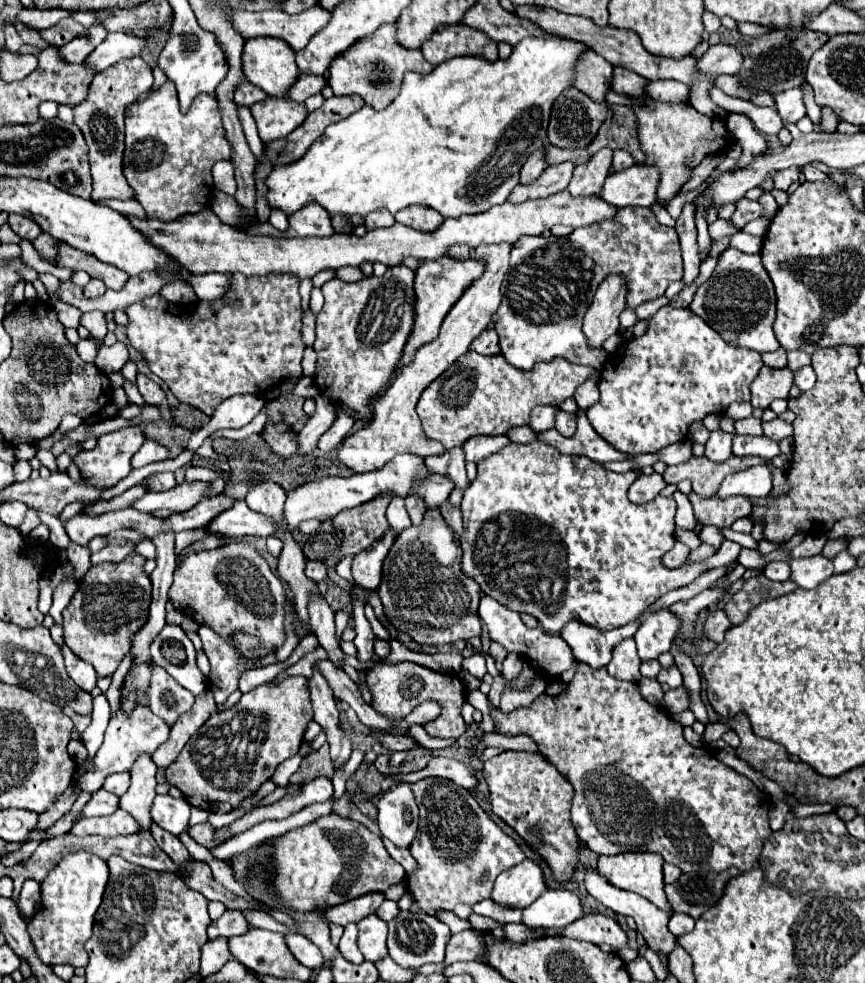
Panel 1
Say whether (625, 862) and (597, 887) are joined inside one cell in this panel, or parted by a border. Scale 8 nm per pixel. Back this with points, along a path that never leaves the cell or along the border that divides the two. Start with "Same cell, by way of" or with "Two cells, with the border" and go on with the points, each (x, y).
Two cells, with the border (596, 868), (599, 876), (605, 877), (605, 880), (610, 885), (614, 885), (618, 889), (638, 893), (638, 895), (645, 897), (650, 903), (658, 907)

